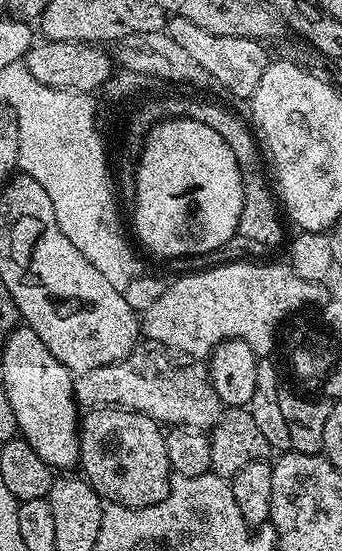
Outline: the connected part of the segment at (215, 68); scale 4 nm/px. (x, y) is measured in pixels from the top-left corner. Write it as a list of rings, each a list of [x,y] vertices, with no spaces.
[[[177,17],[170,19],[165,33],[181,44],[215,79],[227,89],[230,97],[236,100],[249,100],[253,92],[257,92],[257,84],[261,84],[261,76],[265,76],[265,68],[269,55],[262,41],[254,38],[238,38],[237,36],[213,36],[213,32],[205,32],[205,28],[197,28],[193,20]]]

